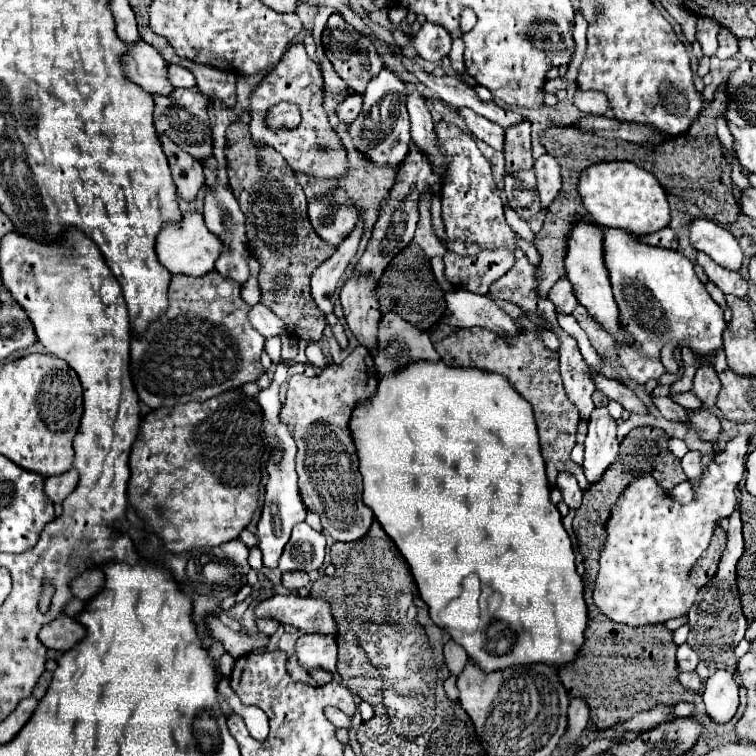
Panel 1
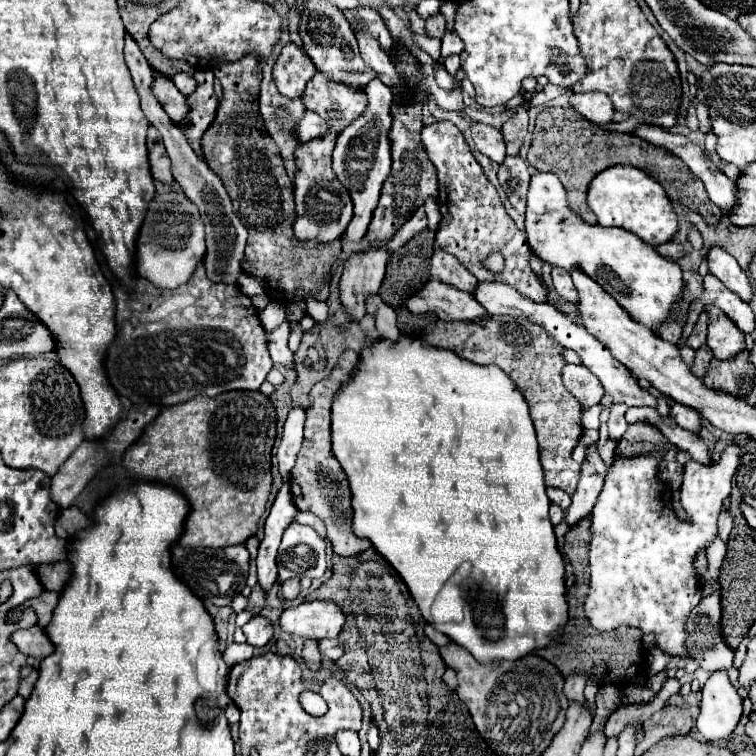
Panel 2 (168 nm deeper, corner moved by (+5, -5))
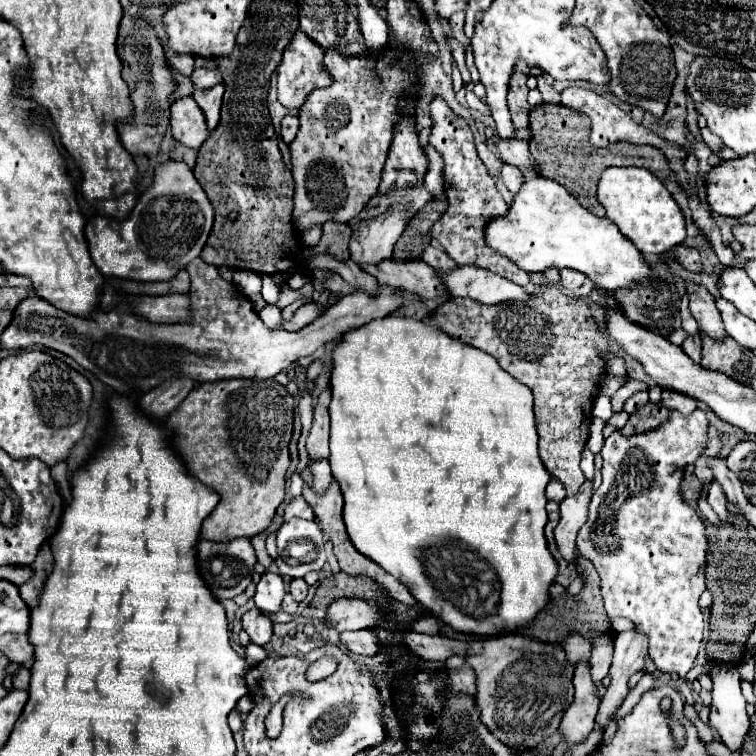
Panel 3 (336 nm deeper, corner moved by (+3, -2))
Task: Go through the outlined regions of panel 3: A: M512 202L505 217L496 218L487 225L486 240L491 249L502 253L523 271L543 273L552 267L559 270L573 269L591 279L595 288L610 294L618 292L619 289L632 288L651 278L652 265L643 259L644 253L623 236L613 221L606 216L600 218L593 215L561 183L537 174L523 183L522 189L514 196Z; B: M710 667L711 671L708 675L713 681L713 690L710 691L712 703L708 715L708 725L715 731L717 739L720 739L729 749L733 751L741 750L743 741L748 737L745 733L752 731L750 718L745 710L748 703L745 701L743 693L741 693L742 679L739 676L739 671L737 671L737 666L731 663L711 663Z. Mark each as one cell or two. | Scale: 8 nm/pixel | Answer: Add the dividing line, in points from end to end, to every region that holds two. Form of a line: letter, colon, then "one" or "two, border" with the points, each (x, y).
A: one
B: one

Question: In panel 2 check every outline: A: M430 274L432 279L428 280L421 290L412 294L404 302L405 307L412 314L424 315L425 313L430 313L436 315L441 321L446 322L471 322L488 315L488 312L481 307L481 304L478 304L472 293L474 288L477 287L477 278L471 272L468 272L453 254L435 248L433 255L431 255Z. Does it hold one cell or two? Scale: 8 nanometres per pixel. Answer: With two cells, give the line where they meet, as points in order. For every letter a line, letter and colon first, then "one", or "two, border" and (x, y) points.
A: two, border (432, 279), (440, 279), (445, 283), (471, 293)

